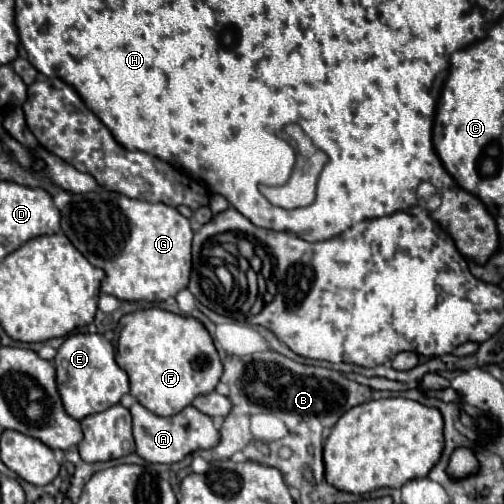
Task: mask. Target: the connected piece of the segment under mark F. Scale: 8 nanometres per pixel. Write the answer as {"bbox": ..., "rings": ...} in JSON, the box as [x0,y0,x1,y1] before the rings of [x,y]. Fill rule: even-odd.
{"bbox":[115,308,223,416],"rings":[[[161,308],[137,310],[131,314],[125,314],[119,320],[119,342],[117,342],[115,360],[117,360],[117,366],[125,370],[131,380],[131,396],[137,398],[141,406],[145,406],[157,416],[175,416],[185,406],[189,406],[193,398],[213,392],[223,374],[219,354],[205,326],[195,318],[171,314]]]}

